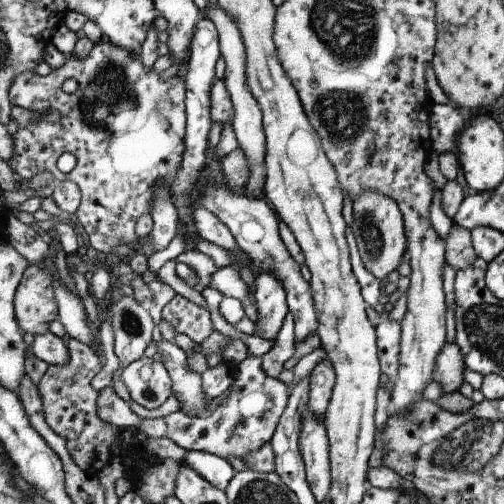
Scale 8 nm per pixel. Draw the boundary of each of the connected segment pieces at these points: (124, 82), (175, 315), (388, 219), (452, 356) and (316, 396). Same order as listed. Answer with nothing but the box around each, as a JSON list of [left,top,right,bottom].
[[9,38,188,253],[163,294,216,345],[350,190,407,281],[432,342,464,394],[308,360,335,422]]

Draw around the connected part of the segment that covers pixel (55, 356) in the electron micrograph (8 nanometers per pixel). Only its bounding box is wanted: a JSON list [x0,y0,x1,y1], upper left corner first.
[32,332,72,366]

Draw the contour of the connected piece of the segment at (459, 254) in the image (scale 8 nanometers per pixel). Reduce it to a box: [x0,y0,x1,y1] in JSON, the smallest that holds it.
[445,224,477,270]

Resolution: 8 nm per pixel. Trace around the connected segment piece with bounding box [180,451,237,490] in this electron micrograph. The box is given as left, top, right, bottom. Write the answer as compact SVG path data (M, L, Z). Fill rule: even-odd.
M190 451L180 464L188 464L198 470L216 488L227 490L237 473L228 459L205 451Z

